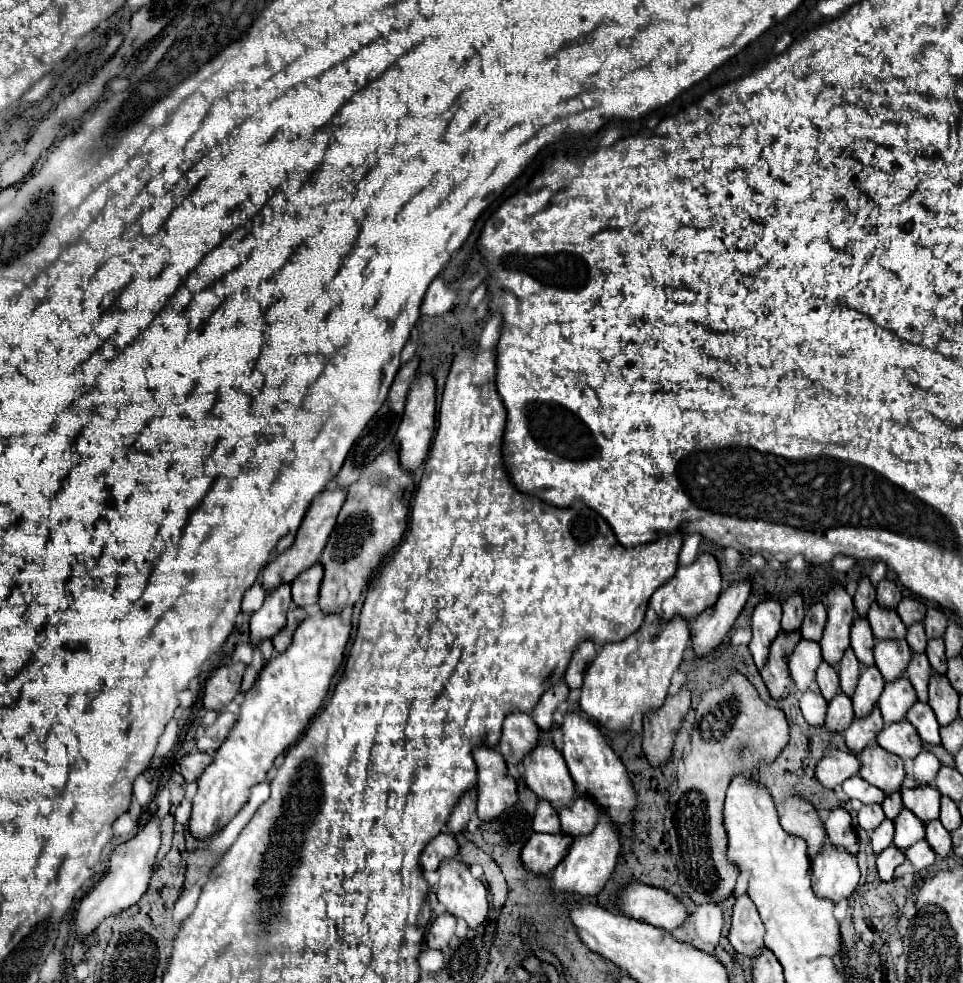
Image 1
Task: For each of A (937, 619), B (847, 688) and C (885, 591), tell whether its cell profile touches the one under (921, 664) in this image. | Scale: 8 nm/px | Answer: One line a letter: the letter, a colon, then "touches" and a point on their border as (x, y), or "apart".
A: apart
B: apart
C: apart

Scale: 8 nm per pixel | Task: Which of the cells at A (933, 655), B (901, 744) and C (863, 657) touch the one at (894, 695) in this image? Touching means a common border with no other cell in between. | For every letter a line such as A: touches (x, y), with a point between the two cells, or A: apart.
A: apart
B: touches (895, 722)
C: apart

